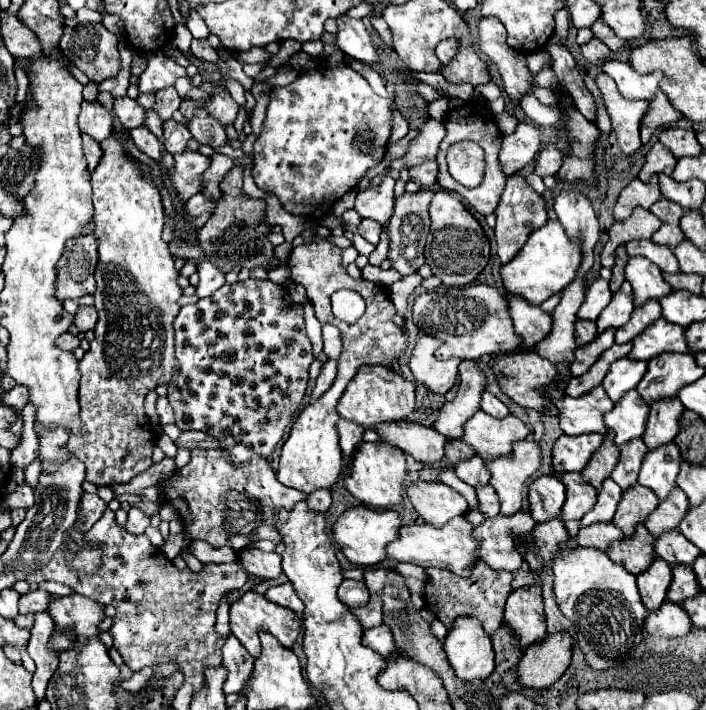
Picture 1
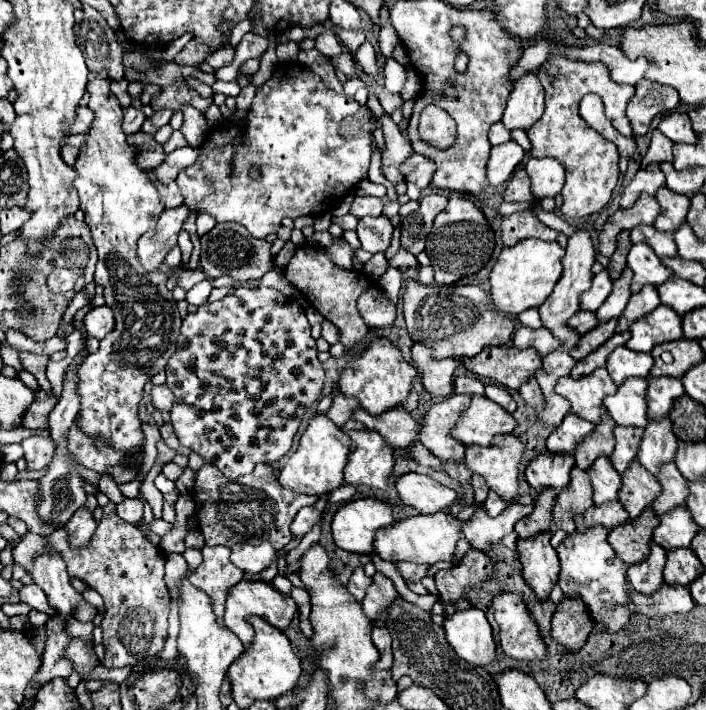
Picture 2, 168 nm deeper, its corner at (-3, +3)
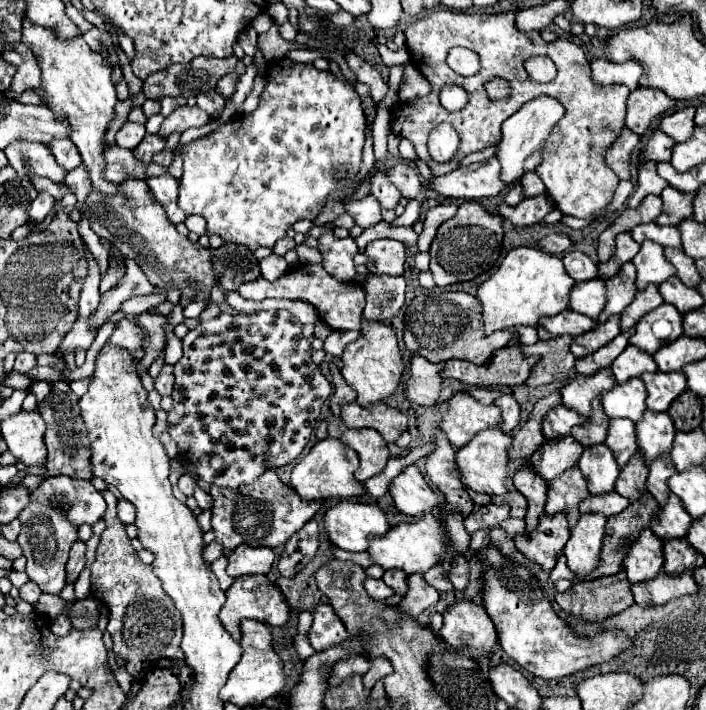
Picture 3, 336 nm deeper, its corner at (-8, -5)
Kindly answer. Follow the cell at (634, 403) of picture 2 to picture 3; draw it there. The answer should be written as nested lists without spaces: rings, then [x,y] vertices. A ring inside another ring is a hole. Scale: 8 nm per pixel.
[[[631,378],[627,384],[615,384],[611,392],[601,396],[605,414],[609,418],[629,418],[639,422],[643,418],[645,406],[645,384],[641,378]]]

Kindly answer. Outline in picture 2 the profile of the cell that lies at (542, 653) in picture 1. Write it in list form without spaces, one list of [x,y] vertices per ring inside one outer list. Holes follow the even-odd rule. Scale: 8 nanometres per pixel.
[[[564,596],[552,618],[554,640],[564,644],[566,650],[576,652],[584,646],[592,628],[594,622],[590,620],[590,612],[586,612],[586,604],[582,604],[582,600]]]

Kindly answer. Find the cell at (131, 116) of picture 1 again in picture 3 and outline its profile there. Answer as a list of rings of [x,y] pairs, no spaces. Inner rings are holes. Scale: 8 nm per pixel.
[[[125,122],[123,128],[117,132],[115,136],[115,142],[121,146],[121,148],[137,148],[139,142],[143,140],[145,136],[145,126],[143,124],[135,124],[135,122]]]

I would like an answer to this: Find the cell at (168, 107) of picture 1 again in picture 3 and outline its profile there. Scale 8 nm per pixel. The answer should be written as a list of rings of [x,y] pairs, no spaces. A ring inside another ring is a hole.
[[[145,134],[143,142],[135,148],[135,156],[139,156],[139,160],[149,164],[151,156],[163,148],[165,148],[165,138],[161,138],[159,134]]]

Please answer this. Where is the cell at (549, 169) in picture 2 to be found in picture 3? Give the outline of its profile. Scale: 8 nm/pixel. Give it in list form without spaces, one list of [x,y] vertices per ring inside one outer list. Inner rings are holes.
[[[545,192],[545,194],[539,194],[539,196],[531,196],[531,198],[525,198],[519,206],[515,208],[503,208],[501,206],[501,216],[511,220],[515,226],[531,226],[531,224],[537,224],[541,222],[551,210],[553,210],[553,200],[551,196]]]

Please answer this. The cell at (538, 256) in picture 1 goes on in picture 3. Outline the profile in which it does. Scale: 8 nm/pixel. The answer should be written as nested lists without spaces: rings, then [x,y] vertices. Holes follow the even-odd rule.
[[[513,248],[497,272],[477,290],[477,298],[483,304],[485,332],[489,334],[511,326],[517,328],[521,324],[537,326],[541,318],[555,316],[569,308],[569,294],[573,286],[575,280],[565,272],[559,256],[545,254],[537,248]]]

